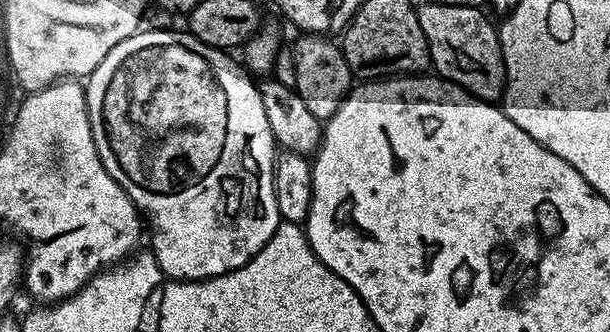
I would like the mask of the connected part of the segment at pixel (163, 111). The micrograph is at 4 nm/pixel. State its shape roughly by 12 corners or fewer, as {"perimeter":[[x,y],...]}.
{"perimeter":[[188,30],[86,77],[102,166],[170,280],[282,222],[257,81]]}

